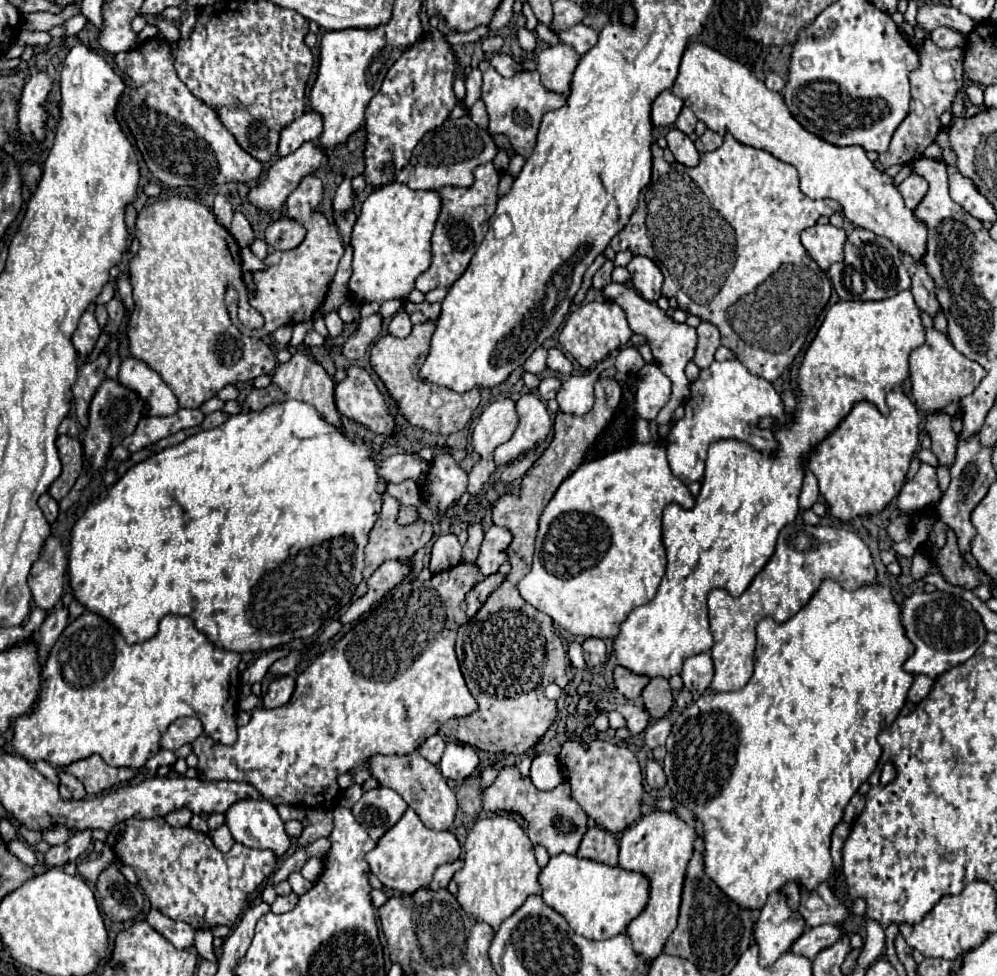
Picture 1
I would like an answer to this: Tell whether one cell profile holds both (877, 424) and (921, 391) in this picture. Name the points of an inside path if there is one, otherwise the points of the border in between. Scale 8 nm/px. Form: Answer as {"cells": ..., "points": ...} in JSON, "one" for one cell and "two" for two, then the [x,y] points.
{"cells":"two","points":[[910,397],[912,398],[913,402],[915,402],[915,406],[917,406],[921,413]]}

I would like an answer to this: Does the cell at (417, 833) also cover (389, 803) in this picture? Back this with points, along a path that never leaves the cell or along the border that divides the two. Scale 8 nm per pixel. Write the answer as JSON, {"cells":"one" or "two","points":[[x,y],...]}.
{"cells":"two","points":[[377,842],[384,836],[386,831],[392,829],[400,821],[402,815],[409,808]]}

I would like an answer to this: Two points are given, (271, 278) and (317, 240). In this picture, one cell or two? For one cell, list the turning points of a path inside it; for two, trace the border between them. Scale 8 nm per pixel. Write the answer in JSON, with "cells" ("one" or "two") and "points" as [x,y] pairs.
{"cells":"one","points":[[268,275],[295,269]]}

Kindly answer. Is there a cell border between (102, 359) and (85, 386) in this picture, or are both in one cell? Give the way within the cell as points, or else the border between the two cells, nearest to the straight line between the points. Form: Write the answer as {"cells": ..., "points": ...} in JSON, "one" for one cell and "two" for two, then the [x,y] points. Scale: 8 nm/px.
{"cells":"one","points":[[82,381]]}

